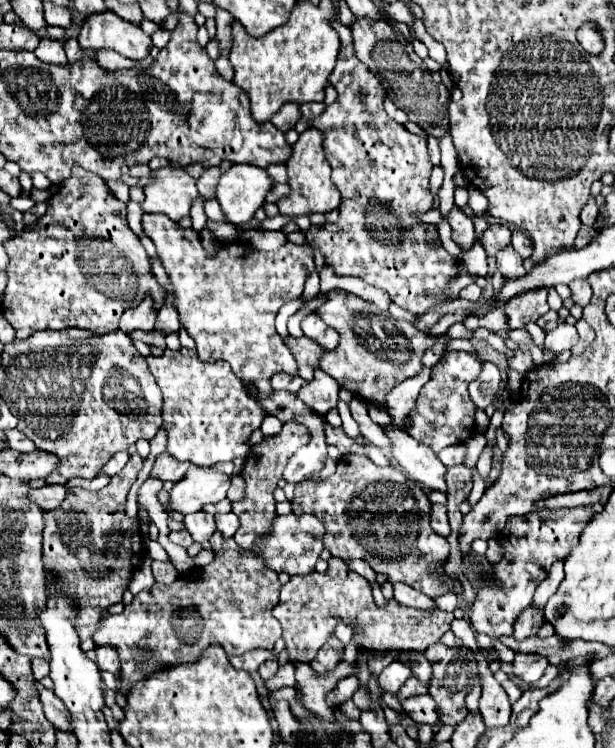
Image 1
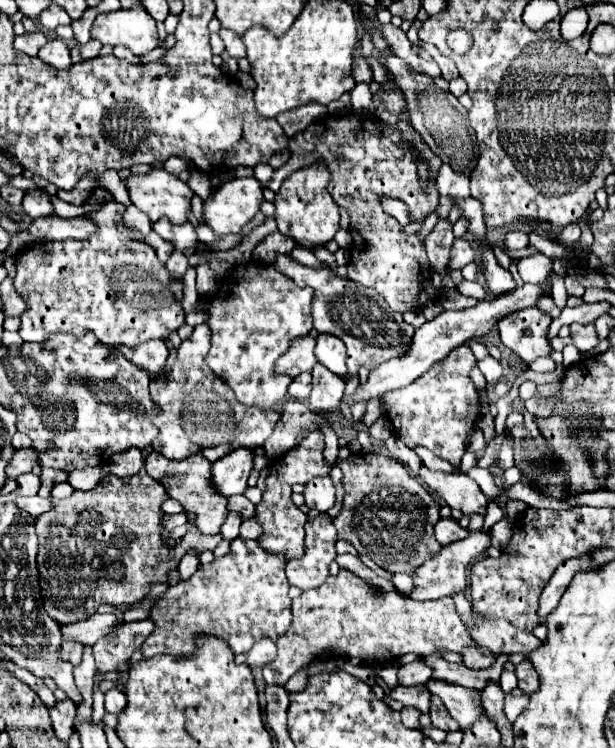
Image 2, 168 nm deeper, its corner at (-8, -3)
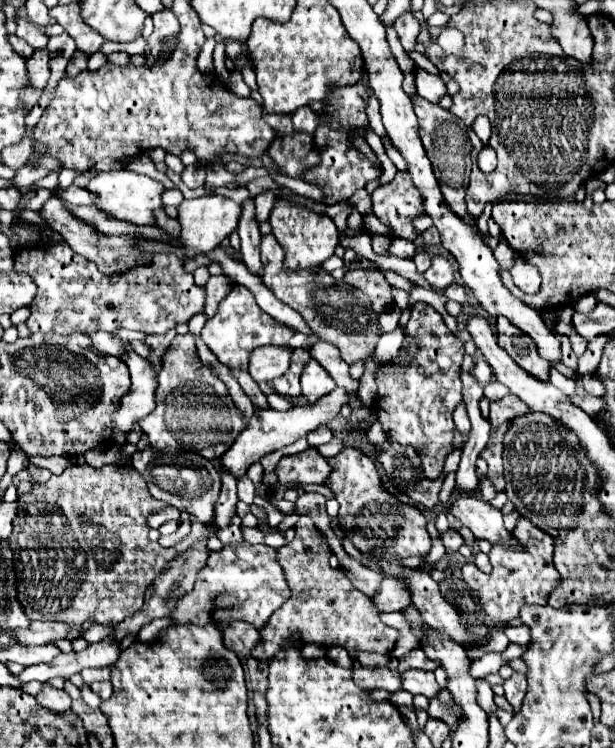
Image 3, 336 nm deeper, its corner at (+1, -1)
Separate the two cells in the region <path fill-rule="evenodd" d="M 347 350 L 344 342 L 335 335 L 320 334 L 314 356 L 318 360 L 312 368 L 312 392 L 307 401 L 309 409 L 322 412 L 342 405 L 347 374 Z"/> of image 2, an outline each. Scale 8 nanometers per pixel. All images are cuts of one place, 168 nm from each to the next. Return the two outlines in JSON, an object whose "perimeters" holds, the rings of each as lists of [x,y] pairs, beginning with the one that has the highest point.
{"perimeters":[[[[320,334],[317,336],[317,345],[314,356],[318,363],[327,367],[334,375],[345,378],[347,366],[345,362],[347,350],[344,342],[335,335]]],[[[320,363],[312,368],[311,374],[313,377],[312,392],[307,401],[309,409],[322,412],[342,405],[347,382]]]]}

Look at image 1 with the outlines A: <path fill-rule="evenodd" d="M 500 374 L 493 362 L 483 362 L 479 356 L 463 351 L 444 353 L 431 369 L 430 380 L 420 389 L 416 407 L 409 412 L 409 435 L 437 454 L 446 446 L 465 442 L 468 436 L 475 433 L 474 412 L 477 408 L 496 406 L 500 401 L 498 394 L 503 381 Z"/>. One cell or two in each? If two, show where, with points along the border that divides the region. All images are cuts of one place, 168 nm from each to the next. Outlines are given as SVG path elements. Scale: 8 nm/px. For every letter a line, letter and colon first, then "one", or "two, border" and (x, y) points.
A: two, border (483, 362), (479, 374), (468, 385), (469, 397), (476, 408)

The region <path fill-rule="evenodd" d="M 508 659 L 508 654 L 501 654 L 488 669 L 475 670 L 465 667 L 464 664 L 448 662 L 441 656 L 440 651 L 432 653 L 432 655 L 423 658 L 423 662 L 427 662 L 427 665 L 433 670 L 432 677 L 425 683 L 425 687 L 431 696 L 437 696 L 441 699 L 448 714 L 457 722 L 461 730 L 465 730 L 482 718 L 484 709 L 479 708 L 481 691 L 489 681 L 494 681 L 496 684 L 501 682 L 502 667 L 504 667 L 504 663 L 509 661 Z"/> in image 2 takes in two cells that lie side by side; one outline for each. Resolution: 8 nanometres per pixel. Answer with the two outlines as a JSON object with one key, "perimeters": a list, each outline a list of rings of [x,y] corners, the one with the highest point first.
{"perimeters":[[[[439,651],[423,658],[423,662],[427,662],[433,670],[431,679],[441,679],[481,692],[489,681],[494,681],[496,684],[501,682],[502,667],[509,661],[508,659],[508,654],[501,654],[488,669],[475,670],[465,667],[464,664],[448,662]]],[[[431,678],[425,683],[425,687],[431,696],[437,696],[441,699],[444,708],[457,722],[461,730],[467,729],[482,718],[484,709],[479,708],[480,691]]]]}

